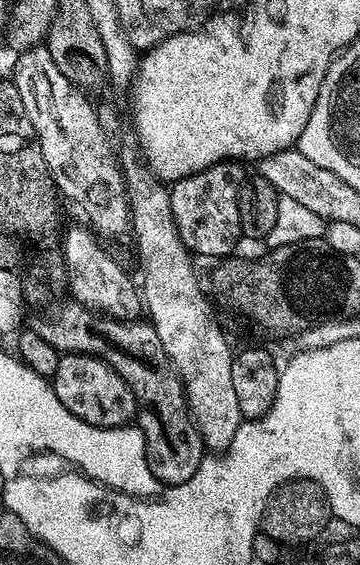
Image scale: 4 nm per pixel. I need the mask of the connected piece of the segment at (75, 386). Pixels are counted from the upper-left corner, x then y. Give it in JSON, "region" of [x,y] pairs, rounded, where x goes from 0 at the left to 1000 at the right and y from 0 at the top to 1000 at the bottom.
{"region":[[[183,625],[175,627],[172,635],[189,642],[214,641],[206,650],[161,651],[156,662],[142,662],[139,680],[161,699],[161,706],[172,706],[172,720],[183,720],[194,735],[217,735],[217,742],[286,759],[344,756],[364,747],[356,743],[383,731],[383,719],[364,685],[344,676],[342,660],[297,646],[281,632],[228,628],[211,635],[208,627]]]}

